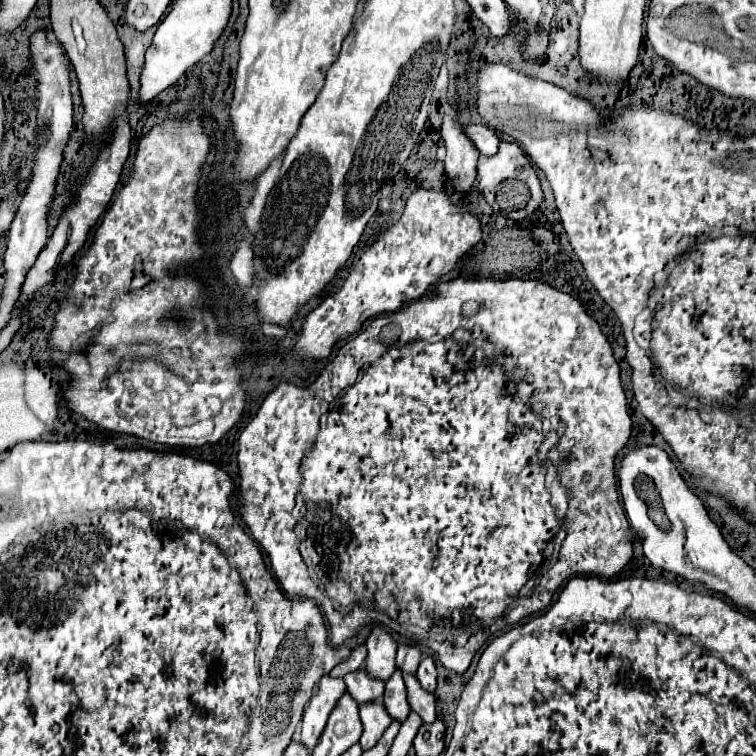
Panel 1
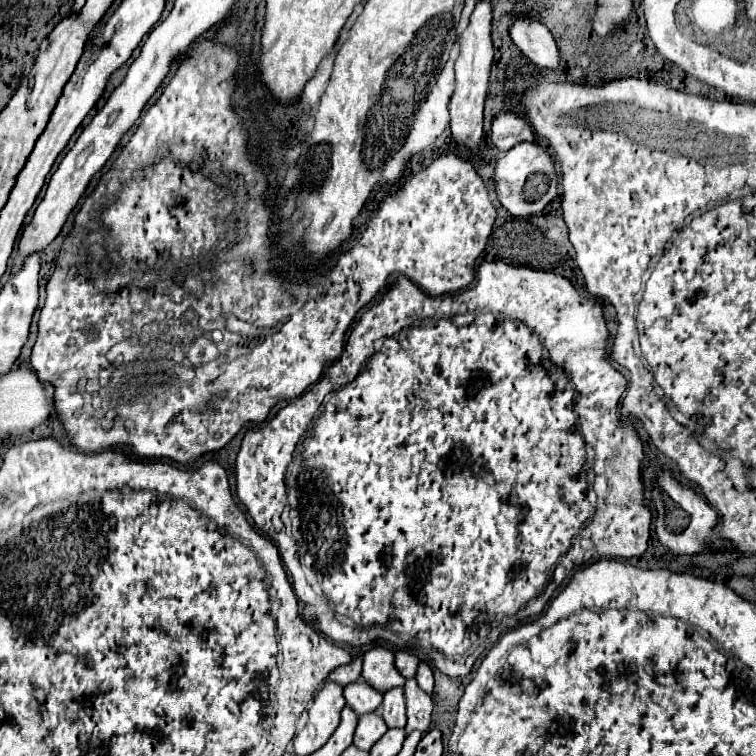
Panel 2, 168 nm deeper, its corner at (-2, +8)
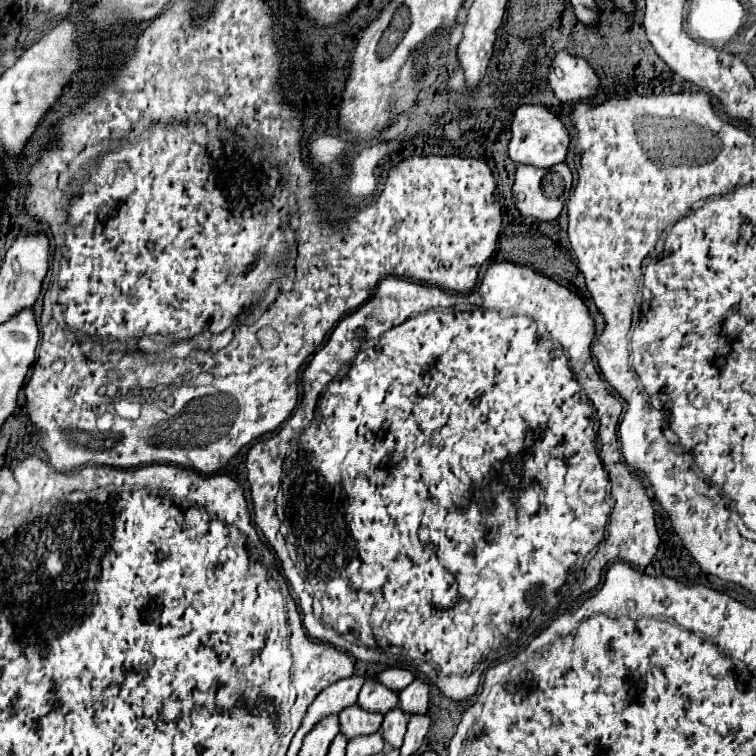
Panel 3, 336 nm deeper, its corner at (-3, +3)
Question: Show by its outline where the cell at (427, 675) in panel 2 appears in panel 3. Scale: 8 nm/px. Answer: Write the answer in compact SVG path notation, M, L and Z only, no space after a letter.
M416 678L406 690L400 692L400 708L404 708L404 712L408 714L426 714L428 698L430 698L428 684Z

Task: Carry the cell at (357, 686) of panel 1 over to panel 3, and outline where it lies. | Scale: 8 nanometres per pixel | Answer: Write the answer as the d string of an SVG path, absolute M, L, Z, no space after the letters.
M358 704L346 706L340 712L340 732L346 734L346 738L354 738L360 734L374 734L378 732L380 724L382 724L382 714L368 712Z

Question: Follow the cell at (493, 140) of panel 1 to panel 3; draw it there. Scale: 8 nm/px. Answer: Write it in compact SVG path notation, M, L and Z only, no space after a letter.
M540 104L520 106L512 116L510 132L512 132L512 138L508 142L508 156L516 164L532 164L532 166L548 168L552 164L564 162L568 144L570 144L570 136L564 124L554 114L550 114L546 106L540 106Z

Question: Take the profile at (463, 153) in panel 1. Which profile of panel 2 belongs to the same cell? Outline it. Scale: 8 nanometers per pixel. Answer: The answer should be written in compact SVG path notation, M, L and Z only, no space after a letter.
M479 1L469 17L467 27L459 33L459 57L455 61L455 91L449 103L451 111L451 131L453 139L465 143L467 147L475 147L483 137L483 103L487 97L489 71L493 63L493 39L491 39L491 3Z

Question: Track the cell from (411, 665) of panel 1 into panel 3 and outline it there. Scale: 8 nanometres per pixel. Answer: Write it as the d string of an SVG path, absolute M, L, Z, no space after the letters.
M388 668L384 672L380 672L376 676L384 686L392 688L392 690L404 690L408 684L412 684L414 680L414 674L410 670L404 670L404 668Z

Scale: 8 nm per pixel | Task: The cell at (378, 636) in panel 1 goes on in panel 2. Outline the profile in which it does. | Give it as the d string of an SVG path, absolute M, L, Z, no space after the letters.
M373 647L363 655L363 681L381 693L405 685L405 679L393 665L393 653L383 647Z

